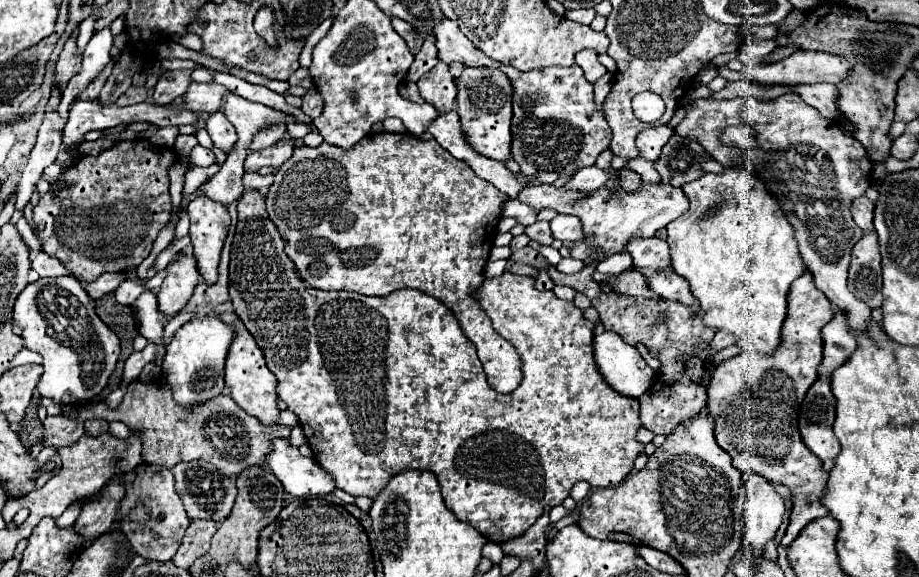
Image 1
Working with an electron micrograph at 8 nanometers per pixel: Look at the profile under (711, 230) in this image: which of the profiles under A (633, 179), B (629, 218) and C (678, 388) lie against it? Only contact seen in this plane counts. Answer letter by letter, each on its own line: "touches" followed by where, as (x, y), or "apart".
A: apart
B: touches (684, 211)
C: touches (703, 317)

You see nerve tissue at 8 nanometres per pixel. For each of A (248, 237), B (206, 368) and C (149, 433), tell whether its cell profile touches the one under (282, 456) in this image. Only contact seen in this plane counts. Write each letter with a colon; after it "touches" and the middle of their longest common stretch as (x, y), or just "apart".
A: touches (325, 470)
B: apart
C: touches (272, 448)

